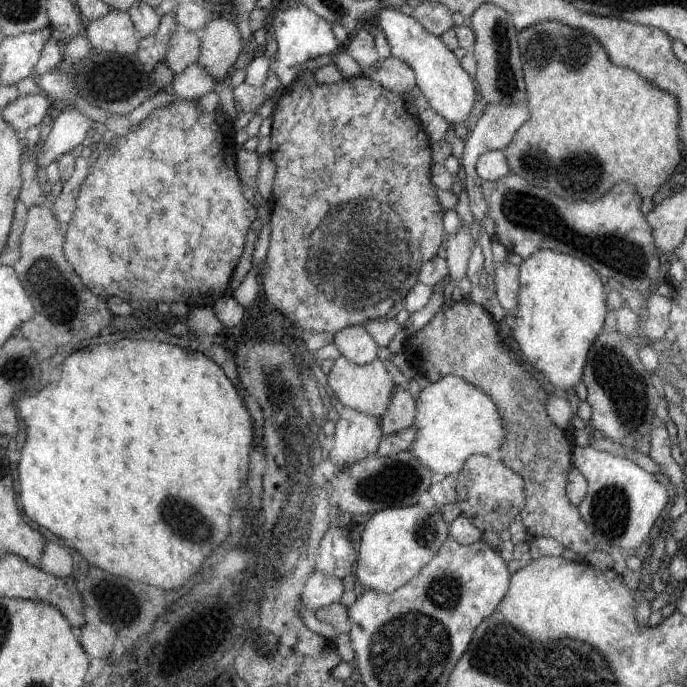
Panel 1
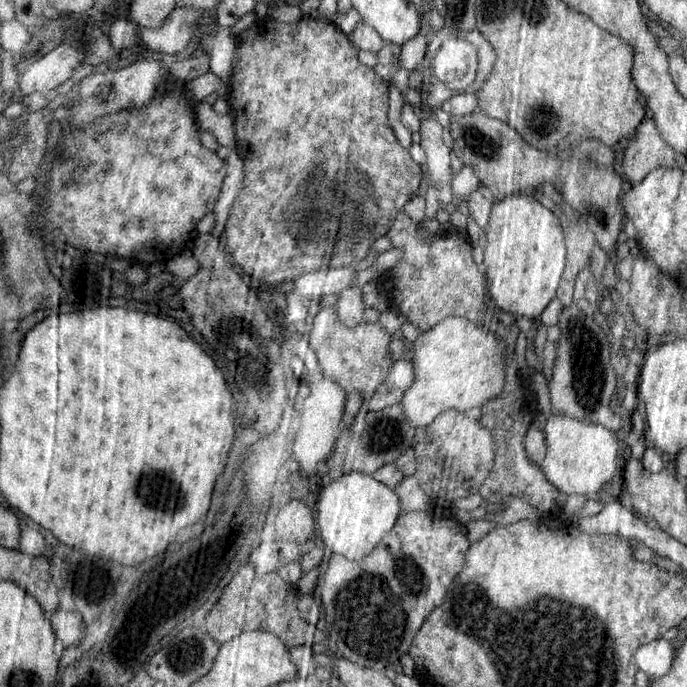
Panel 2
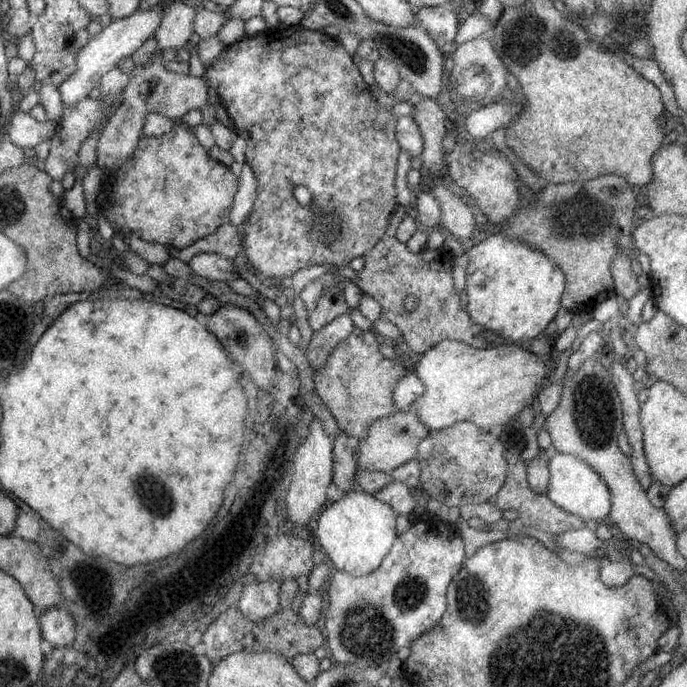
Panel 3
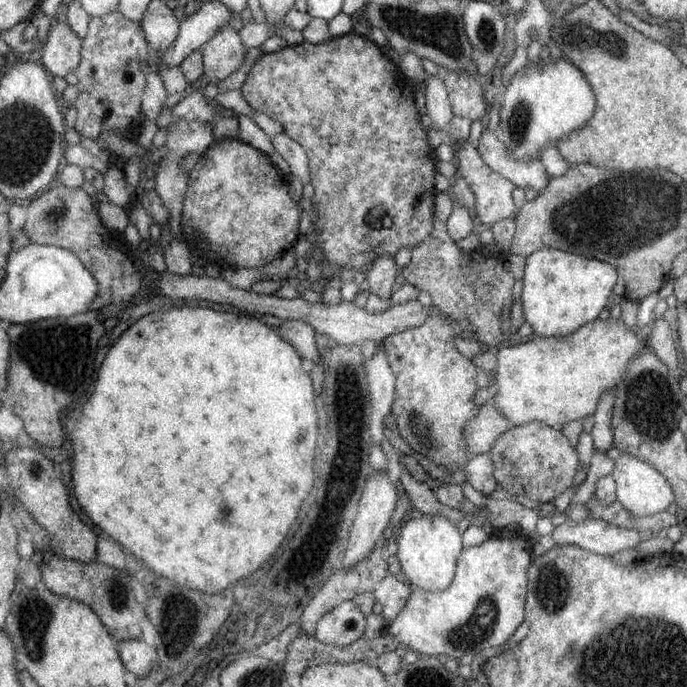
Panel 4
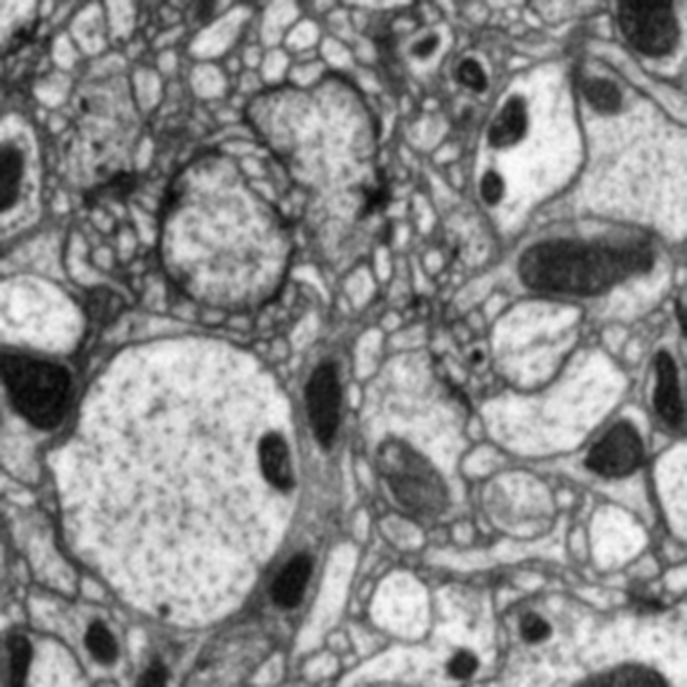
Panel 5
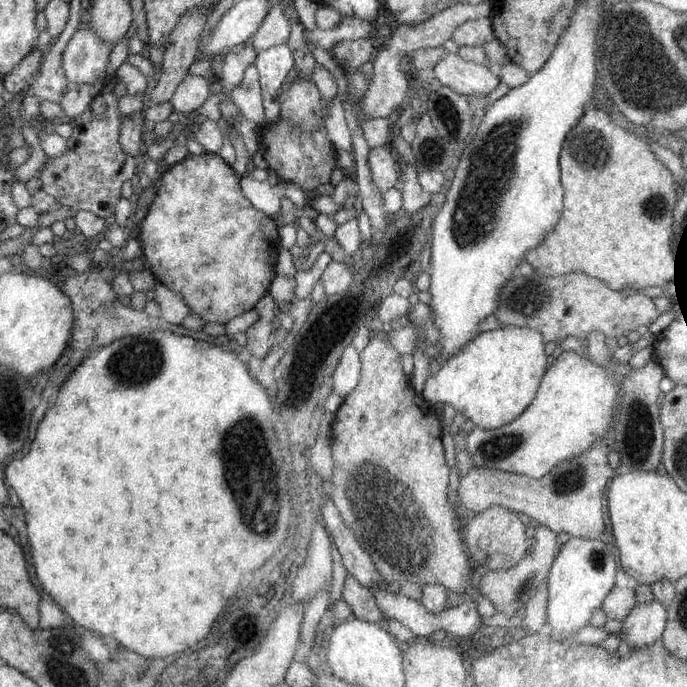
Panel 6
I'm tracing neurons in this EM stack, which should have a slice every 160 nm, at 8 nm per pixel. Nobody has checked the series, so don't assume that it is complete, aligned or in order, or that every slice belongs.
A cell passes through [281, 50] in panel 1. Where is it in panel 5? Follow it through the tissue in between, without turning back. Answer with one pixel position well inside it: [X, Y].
[306, 34]

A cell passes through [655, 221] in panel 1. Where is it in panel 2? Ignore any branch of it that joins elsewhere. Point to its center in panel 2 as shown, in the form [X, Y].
[646, 150]

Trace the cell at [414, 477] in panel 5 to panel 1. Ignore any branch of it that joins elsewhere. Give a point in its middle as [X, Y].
[367, 388]

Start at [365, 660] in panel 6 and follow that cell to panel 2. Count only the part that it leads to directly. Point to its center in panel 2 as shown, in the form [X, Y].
[353, 515]

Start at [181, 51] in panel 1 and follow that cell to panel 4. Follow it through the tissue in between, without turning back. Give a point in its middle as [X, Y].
[221, 55]

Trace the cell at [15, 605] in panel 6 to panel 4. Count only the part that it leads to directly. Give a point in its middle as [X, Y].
[30, 474]

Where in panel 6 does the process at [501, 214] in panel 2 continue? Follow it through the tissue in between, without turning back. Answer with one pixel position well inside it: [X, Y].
[495, 378]

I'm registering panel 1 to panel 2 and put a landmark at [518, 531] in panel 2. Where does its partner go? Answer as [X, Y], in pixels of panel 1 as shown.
[557, 573]

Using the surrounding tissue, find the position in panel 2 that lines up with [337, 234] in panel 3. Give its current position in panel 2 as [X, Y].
[348, 219]

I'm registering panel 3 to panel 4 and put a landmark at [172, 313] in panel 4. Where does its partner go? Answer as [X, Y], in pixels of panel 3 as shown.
[115, 298]

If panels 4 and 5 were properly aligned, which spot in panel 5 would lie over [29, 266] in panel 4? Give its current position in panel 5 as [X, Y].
[7, 294]

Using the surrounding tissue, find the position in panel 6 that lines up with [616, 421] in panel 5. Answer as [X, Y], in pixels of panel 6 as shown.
[581, 442]

